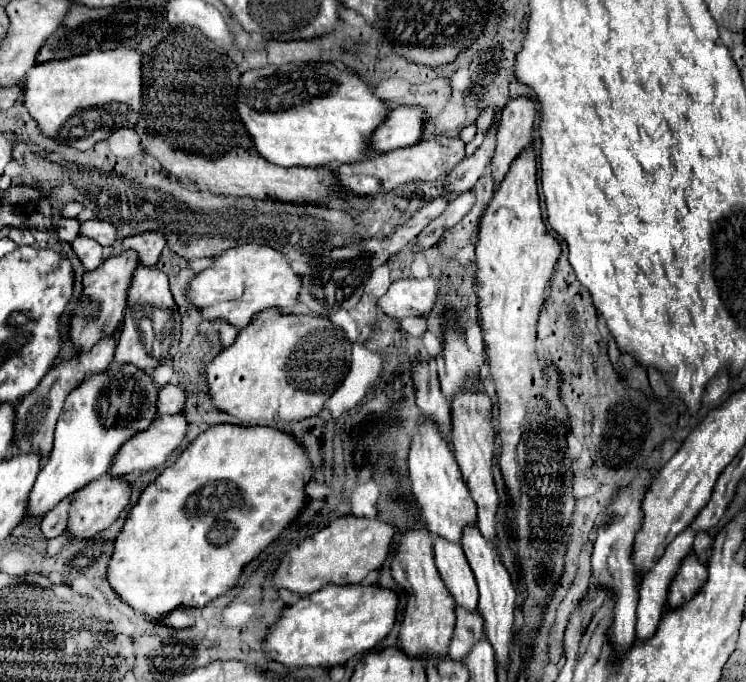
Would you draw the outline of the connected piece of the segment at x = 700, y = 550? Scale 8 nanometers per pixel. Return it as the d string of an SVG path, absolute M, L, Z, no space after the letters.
M699 532L699 536L695 536L693 552L697 554L697 558L709 558L709 554L711 554L711 538L709 538L709 532Z

